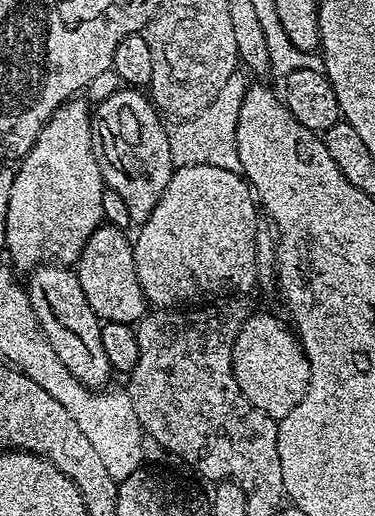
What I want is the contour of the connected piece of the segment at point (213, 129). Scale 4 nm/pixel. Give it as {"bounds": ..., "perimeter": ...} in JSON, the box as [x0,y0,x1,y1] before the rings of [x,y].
{"bounds":[169,73,247,172],"perimeter":[[[241,73],[227,77],[227,85],[219,89],[219,97],[203,109],[194,119],[186,119],[176,124],[177,128],[169,131],[171,157],[177,167],[218,166],[219,169],[240,172],[239,149],[237,148],[237,122],[239,109],[243,109],[243,97],[247,80]]]}

